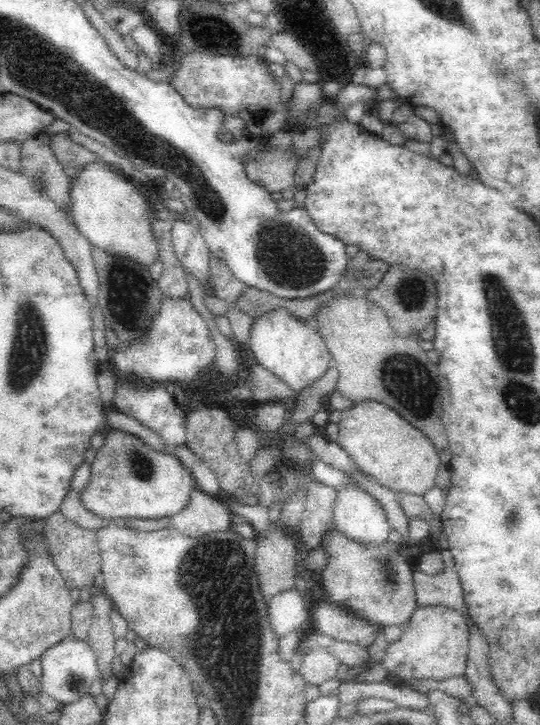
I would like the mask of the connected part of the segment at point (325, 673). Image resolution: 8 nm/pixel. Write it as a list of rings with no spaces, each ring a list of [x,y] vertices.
[[[316,643],[308,646],[308,652],[300,667],[307,676],[307,683],[319,686],[326,680],[335,679],[339,674],[339,666],[338,659],[324,645]]]

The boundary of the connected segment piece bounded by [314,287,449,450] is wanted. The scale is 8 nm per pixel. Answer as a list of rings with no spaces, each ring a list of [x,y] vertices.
[[[366,288],[331,289],[325,299],[314,308],[314,320],[329,350],[329,366],[334,367],[337,372],[335,392],[342,394],[352,403],[362,399],[384,402],[422,430],[434,441],[438,450],[449,448],[441,418],[443,401],[440,396],[441,379],[438,365],[432,362],[427,352],[420,347],[420,339],[417,335],[400,336],[396,333],[384,309],[378,301],[370,297]]]

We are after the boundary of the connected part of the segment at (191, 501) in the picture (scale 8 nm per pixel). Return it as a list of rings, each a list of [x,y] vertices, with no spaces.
[[[197,483],[190,489],[186,506],[170,516],[170,527],[184,535],[202,535],[231,526],[232,512],[224,497],[210,495]]]

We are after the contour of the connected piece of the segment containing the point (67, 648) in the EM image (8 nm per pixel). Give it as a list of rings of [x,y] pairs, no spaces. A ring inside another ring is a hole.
[[[66,638],[66,641],[48,650],[41,660],[43,691],[49,698],[54,698],[64,705],[72,704],[76,700],[80,700],[82,696],[88,695],[90,687],[96,682],[97,660],[91,648],[88,648],[83,640]]]

